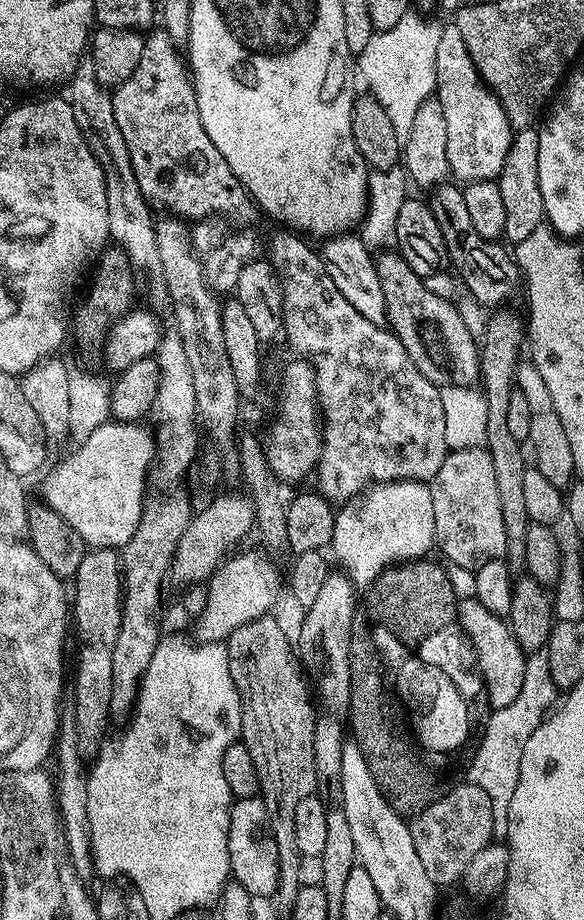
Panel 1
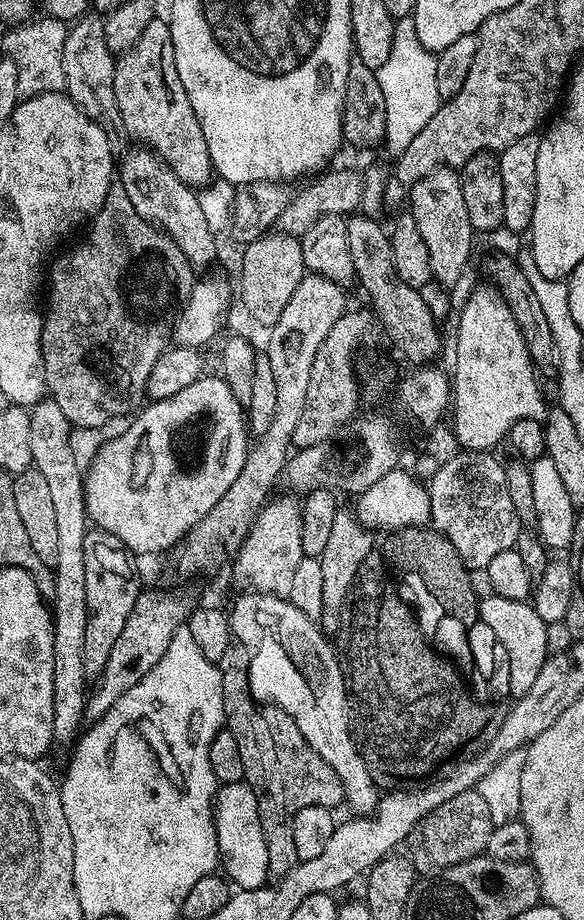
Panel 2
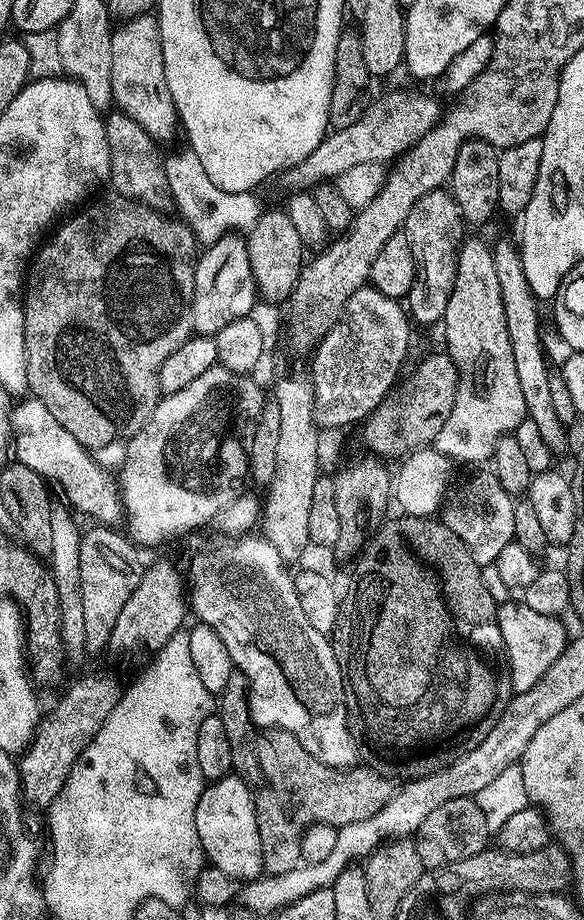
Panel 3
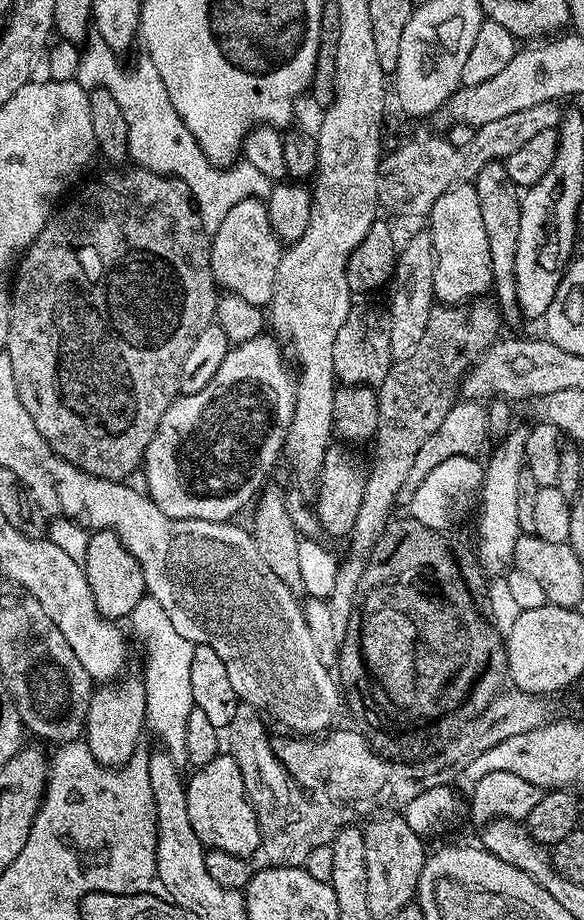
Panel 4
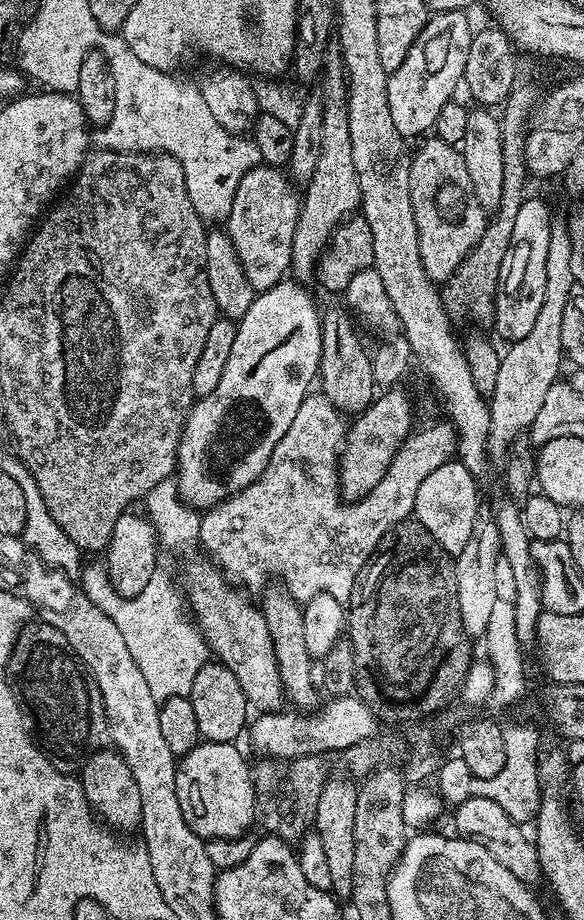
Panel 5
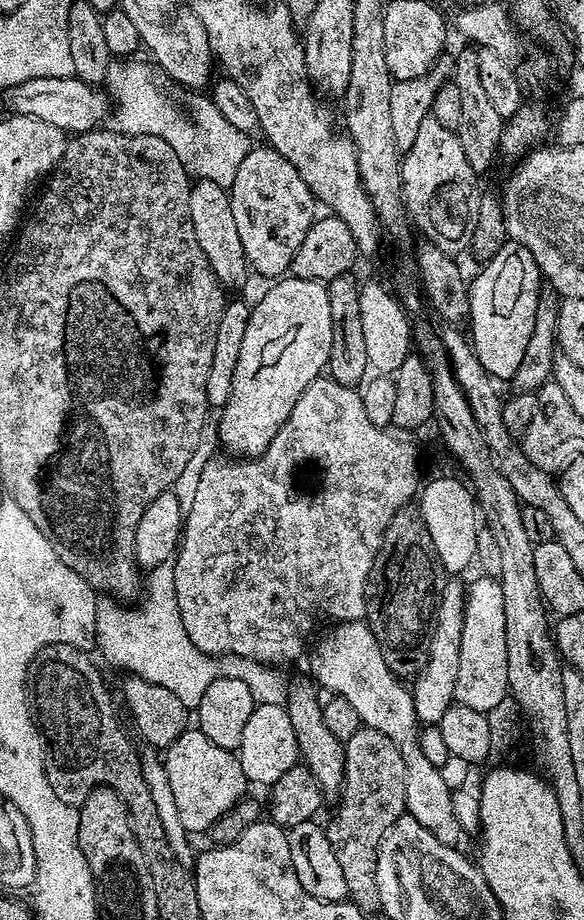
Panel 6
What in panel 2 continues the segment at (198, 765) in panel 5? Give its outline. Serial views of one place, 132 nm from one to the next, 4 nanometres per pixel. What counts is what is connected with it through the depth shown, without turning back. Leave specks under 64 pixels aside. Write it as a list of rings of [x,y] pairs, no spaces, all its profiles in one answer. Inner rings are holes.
[[[246,782],[219,785],[214,797],[212,818],[216,827],[219,867],[223,875],[240,890],[265,887],[270,880],[266,862],[266,838],[262,832],[262,818],[258,814],[258,798],[254,798],[252,787]]]

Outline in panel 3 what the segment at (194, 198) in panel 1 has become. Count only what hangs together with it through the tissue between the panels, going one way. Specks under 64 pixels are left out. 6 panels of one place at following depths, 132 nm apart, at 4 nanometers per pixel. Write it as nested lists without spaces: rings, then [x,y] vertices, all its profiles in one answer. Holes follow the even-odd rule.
[[[155,15],[135,16],[117,23],[110,42],[110,86],[112,102],[154,140],[163,142],[178,130],[176,107],[166,86],[166,66],[162,62],[160,22]]]

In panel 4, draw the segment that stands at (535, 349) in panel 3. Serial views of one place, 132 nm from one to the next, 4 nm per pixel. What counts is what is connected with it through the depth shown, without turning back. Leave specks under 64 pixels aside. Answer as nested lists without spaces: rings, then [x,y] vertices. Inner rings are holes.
[[[499,160],[482,166],[482,170],[478,170],[474,183],[478,194],[478,206],[482,209],[486,242],[490,246],[494,299],[499,307],[503,323],[516,324],[522,320],[522,313],[516,301],[516,279],[514,278],[514,260],[518,258],[518,226],[522,222],[520,213],[522,196],[515,182],[510,178],[510,174],[506,174],[506,166]]]

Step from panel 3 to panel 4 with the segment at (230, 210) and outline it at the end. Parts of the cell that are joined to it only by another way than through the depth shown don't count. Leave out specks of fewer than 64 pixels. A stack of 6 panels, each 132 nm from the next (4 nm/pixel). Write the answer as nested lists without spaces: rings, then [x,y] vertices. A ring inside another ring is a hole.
[[[92,38],[87,41],[87,44],[88,49],[81,54],[80,65],[77,66],[76,73],[74,73],[76,83],[81,84],[86,90],[104,88],[110,94],[114,94],[118,106],[122,106],[122,118],[126,118],[128,154],[131,163],[142,168],[149,168],[150,171],[163,176],[177,176],[179,180],[186,182],[192,199],[196,201],[196,208],[200,211],[202,226],[208,233],[214,233],[218,230],[218,226],[222,226],[222,218],[226,218],[226,214],[230,214],[230,210],[234,206],[238,206],[238,202],[251,196],[267,201],[273,190],[274,182],[270,178],[266,178],[266,174],[262,174],[262,170],[257,170],[254,165],[247,162],[236,162],[231,166],[211,164],[206,158],[206,154],[202,154],[202,146],[198,146],[194,134],[190,134],[190,130],[186,130],[186,122],[182,122],[182,118],[178,118],[178,110],[174,110],[174,102],[170,102],[170,94],[166,94],[162,74],[158,74],[158,66],[154,66],[152,60],[141,58],[133,68],[127,68],[120,61],[123,59],[117,52],[110,50],[110,46],[106,46],[106,42],[102,42],[99,38]]]

